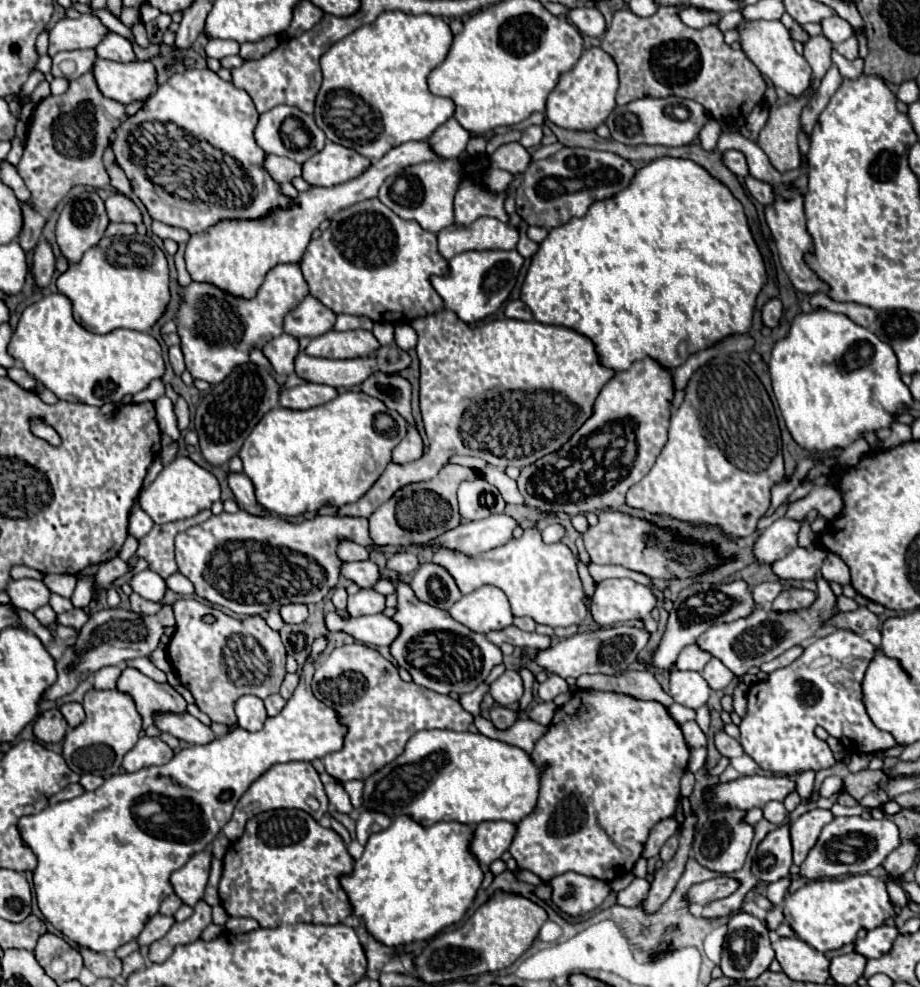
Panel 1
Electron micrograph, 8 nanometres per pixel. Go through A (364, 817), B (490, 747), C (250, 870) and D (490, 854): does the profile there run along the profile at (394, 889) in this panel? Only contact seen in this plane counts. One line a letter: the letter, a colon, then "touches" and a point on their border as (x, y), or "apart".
A: touches (377, 832)
B: touches (432, 823)
C: touches (344, 889)
D: touches (471, 852)

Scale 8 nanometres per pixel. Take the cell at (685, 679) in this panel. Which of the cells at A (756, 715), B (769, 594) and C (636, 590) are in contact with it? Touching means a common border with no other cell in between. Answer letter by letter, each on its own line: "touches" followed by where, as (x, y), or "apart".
A: apart
B: apart
C: apart

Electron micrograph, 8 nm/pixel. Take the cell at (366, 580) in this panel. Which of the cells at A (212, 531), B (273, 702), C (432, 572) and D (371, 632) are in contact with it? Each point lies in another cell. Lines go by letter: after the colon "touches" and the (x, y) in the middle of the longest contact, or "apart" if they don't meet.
A: touches (339, 570)
B: apart
C: apart
D: apart

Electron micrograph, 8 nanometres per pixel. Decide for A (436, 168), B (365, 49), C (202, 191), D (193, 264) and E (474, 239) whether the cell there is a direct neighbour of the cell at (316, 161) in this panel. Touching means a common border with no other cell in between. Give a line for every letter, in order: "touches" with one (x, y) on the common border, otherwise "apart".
A: apart
B: touches (350, 148)
C: apart
D: touches (342, 181)
E: apart

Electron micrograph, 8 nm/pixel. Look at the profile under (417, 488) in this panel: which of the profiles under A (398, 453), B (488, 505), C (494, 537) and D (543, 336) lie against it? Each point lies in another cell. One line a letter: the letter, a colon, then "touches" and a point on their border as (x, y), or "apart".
A: apart
B: touches (457, 498)
C: touches (445, 532)
D: touches (407, 484)

